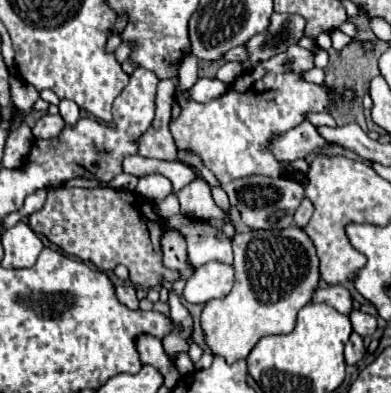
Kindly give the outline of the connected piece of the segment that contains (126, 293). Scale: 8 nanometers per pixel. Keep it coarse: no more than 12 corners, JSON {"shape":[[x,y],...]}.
{"shape":[[120,283],[116,295],[126,307],[138,309],[136,289]]}

